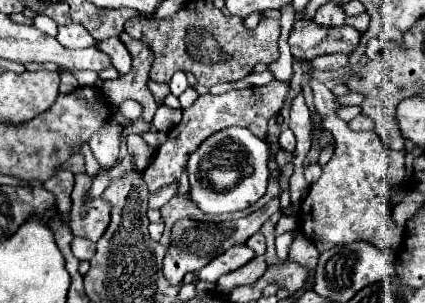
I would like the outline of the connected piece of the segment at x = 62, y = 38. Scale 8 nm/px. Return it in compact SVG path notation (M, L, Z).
M67 24L67 26L59 26L59 34L57 40L61 46L65 48L91 48L97 42L91 38L91 34L79 26L79 24Z

